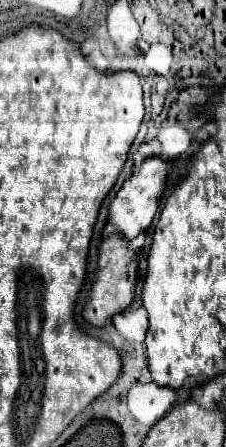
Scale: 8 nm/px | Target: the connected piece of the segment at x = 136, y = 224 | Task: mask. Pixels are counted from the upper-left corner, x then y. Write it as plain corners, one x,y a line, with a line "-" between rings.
153,156
147,158
121,186
121,190
117,192
117,196
113,198
111,206
109,206
109,224
113,224
119,232
121,238
125,238
127,242
131,242
133,238
137,238
141,232
145,232
159,208
159,200
163,194
163,186
165,186
165,178
167,178
167,162
163,162
161,158

